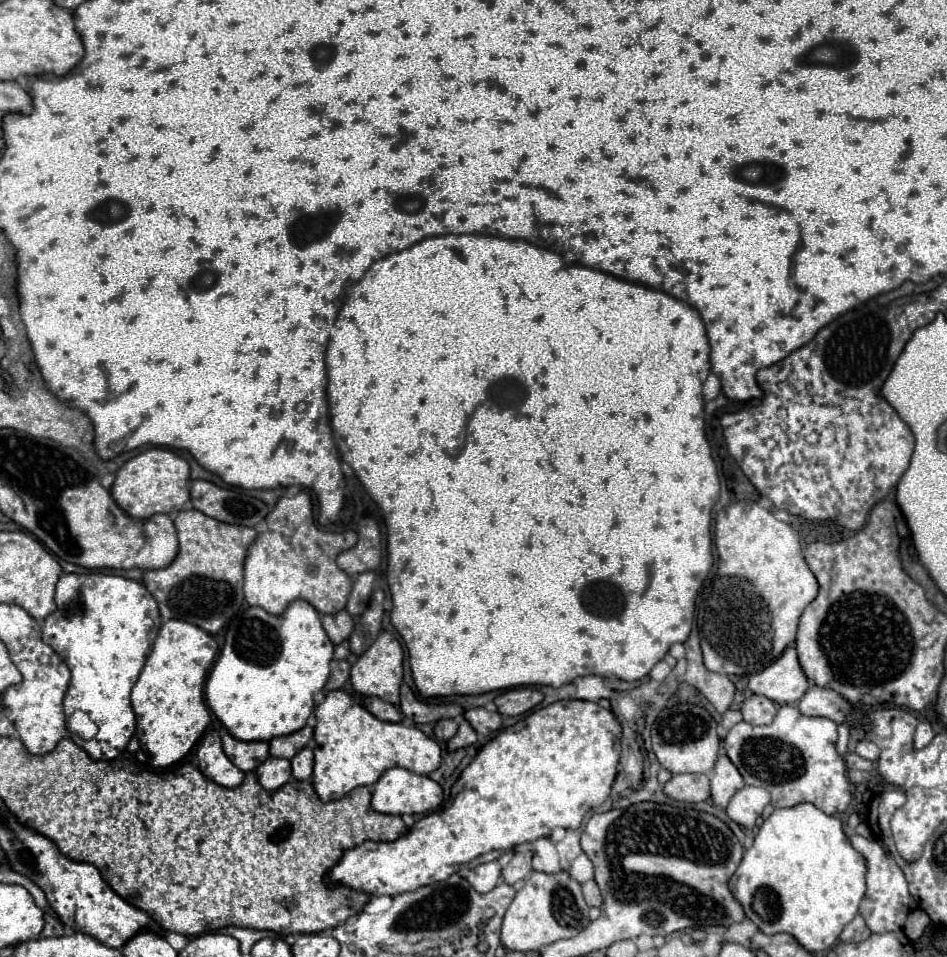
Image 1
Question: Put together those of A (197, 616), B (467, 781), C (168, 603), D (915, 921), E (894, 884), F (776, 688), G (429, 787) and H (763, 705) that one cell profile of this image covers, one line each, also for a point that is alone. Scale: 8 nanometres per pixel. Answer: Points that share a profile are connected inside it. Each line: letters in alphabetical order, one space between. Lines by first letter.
A C
B
D
E
F
G
H

